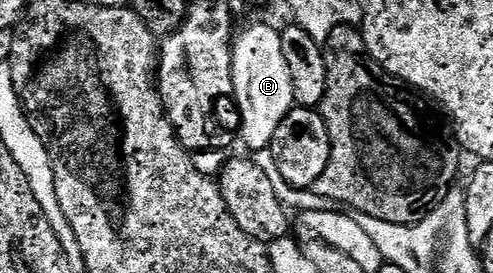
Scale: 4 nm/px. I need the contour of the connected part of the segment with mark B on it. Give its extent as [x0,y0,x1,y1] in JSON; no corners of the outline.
[232,25,296,151]

